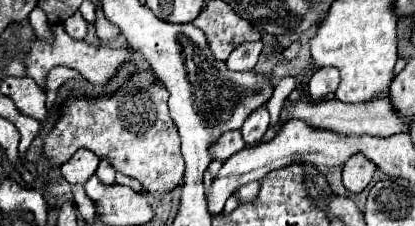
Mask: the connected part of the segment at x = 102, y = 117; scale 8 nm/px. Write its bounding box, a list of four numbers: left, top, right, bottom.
[45,70,185,200]

